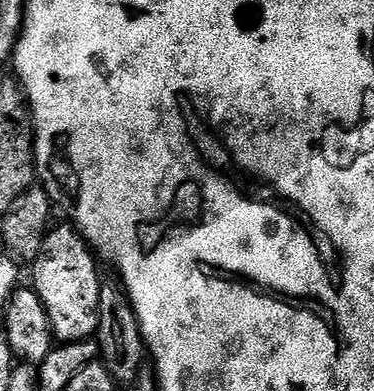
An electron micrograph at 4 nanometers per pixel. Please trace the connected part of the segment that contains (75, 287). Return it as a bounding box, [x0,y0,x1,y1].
[31,225,102,343]

